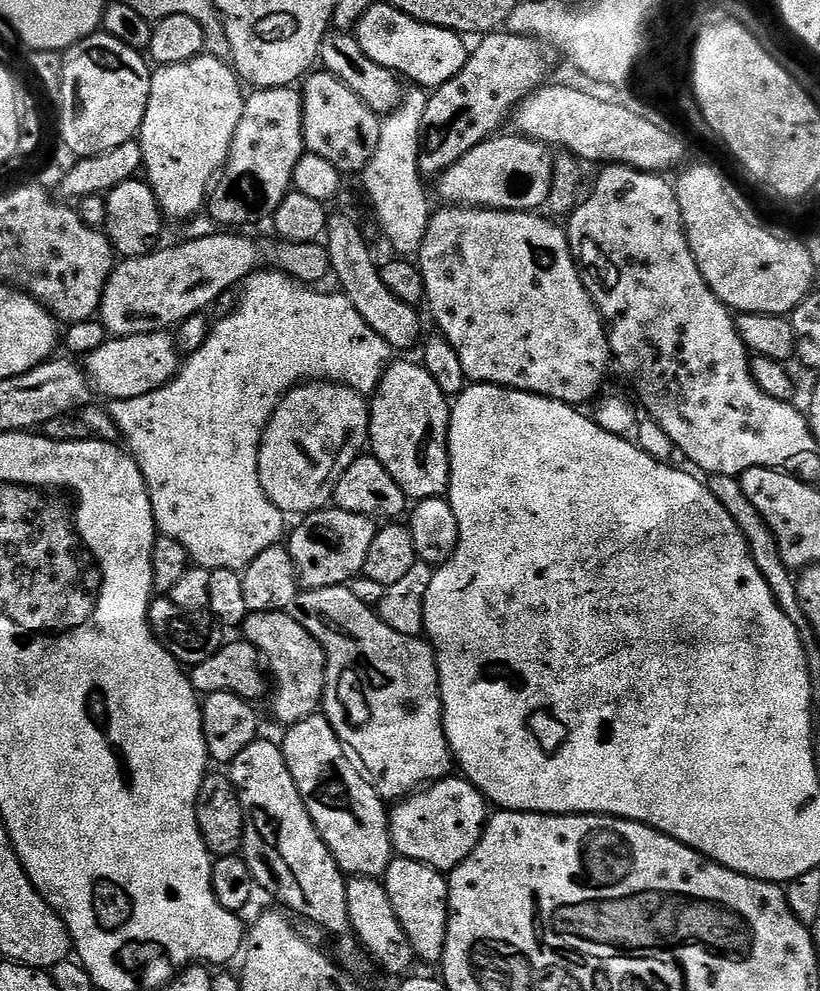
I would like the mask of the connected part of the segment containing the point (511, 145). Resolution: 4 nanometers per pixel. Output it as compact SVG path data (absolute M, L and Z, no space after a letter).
M523 134L516 136L493 135L478 146L474 146L464 156L459 156L439 177L440 196L444 202L459 202L464 206L479 206L482 208L503 208L509 212L521 210L540 210L548 203L551 190L553 157L549 145L541 144L539 140L530 140Z

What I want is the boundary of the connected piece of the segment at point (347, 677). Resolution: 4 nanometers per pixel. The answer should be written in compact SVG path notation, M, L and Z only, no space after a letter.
M343 583L333 584L331 586L312 586L307 589L297 591L296 597L290 601L290 615L306 630L324 648L324 653L328 655L328 665L326 666L326 686L324 687L324 703L322 705L322 715L330 722L332 729L338 734L338 738L343 742L345 749L349 753L356 752L355 759L359 767L363 769L369 780L372 782L376 793L380 795L381 800L385 802L399 802L423 789L429 784L435 784L438 780L443 780L449 775L448 771L453 771L454 761L452 751L448 745L448 739L444 733L444 707L440 701L440 679L438 678L438 668L436 666L436 652L427 639L420 636L407 636L398 634L398 630L391 628L386 621L380 618L380 613L371 604L365 604L363 595L354 593Z

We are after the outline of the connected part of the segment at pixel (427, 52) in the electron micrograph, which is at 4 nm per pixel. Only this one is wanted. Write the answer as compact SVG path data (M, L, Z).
M375 2L359 18L356 25L358 25L358 30L355 29L354 34L363 52L370 60L374 60L376 64L403 76L406 80L408 78L414 83L428 88L424 90L435 90L458 75L469 57L470 50L468 46L466 48L466 44L463 41L465 39L461 33L412 19L404 11L390 6L387 2Z

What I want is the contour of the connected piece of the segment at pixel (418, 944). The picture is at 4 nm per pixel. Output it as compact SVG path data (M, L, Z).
M393 858L384 871L382 883L390 898L390 906L394 906L394 914L398 914L402 930L406 930L416 960L439 965L444 958L448 933L448 881L445 873L422 862Z

